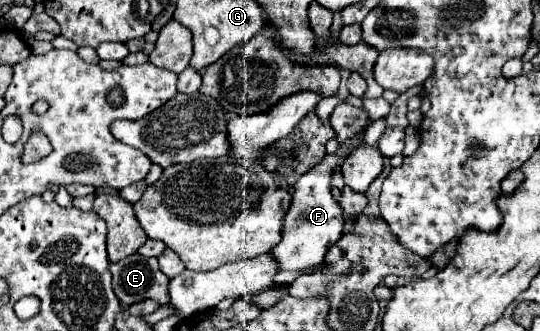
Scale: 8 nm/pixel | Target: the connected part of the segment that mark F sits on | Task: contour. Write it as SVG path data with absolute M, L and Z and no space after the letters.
M358 134L356 138L344 140L342 146L334 154L326 154L322 158L322 164L316 164L310 168L310 172L302 174L294 186L292 194L292 206L286 214L284 228L282 228L282 240L272 250L272 256L278 260L282 270L302 270L316 266L324 262L328 248L338 242L338 238L344 234L344 216L338 202L332 198L332 176L334 170L364 142L364 134Z

